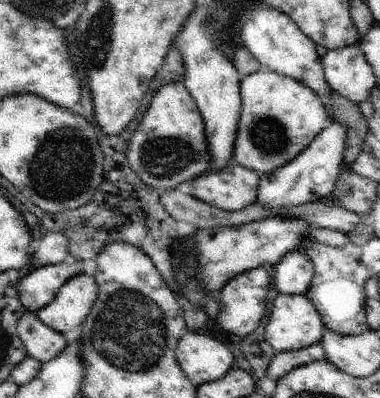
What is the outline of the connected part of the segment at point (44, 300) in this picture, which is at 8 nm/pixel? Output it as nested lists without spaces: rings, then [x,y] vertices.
[[[79,260],[73,265],[63,262],[37,267],[18,280],[16,294],[27,311],[36,313],[53,302],[60,288],[79,273],[84,273],[83,261]]]

